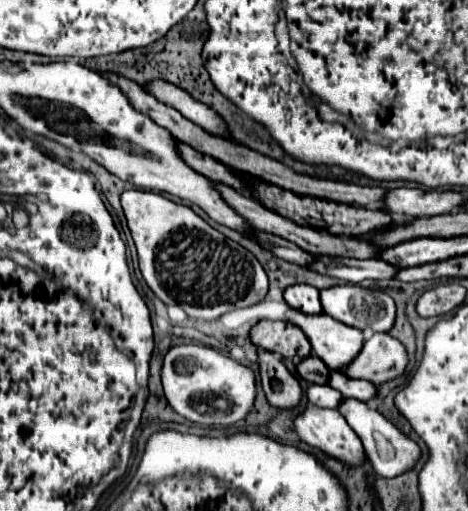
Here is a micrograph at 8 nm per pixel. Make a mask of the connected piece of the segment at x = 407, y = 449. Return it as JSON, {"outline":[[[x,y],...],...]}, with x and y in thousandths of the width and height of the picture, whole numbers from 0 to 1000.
{"outline":[[[733,781],[733,796],[724,800],[724,808],[741,820],[741,828],[754,836],[754,843],[763,843],[763,851],[776,863],[784,894],[788,894],[806,930],[814,930],[814,933],[861,930],[874,918],[882,918],[891,910],[891,902],[900,898],[900,875],[878,855],[857,847],[810,804],[793,800],[784,789],[763,785],[763,781]]]}

